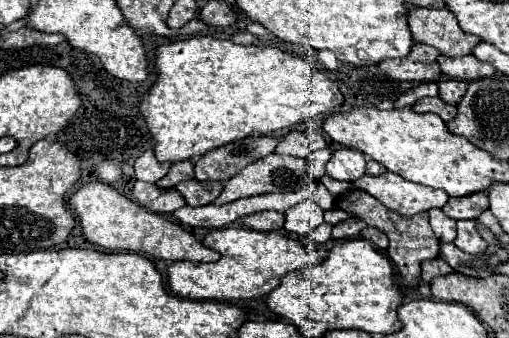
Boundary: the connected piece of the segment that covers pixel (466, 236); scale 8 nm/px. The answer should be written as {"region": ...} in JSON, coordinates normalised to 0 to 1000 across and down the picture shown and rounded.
{"region":[[[904,651],[900,657],[900,698],[892,710],[892,722],[919,751],[943,751],[955,740],[955,716],[943,704],[939,680],[935,680],[935,657],[931,651]]]}

